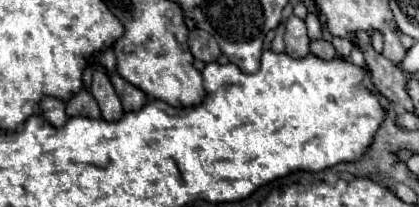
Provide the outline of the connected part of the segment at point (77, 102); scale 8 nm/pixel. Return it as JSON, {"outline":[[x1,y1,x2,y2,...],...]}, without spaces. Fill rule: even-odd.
{"outline":[[82,88,66,102,66,114,68,116,94,116,94,118,98,118,100,108,98,108,98,102,94,100,94,96]]}

